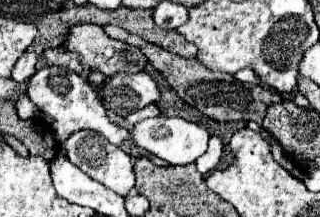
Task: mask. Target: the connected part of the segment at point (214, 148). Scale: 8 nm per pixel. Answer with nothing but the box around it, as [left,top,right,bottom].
[196,137,224,175]

